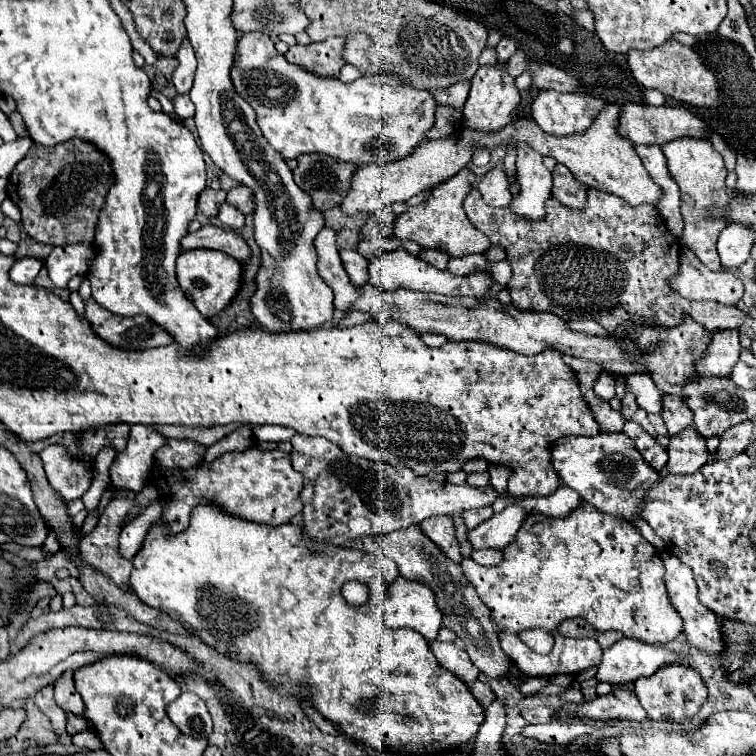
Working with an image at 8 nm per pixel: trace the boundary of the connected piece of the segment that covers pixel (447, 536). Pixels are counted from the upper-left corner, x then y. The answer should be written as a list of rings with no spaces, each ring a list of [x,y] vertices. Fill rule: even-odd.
[[[427,518],[427,522],[419,524],[421,532],[437,544],[437,548],[453,562],[461,564],[463,556],[459,552],[459,544],[455,540],[455,530],[451,518]]]

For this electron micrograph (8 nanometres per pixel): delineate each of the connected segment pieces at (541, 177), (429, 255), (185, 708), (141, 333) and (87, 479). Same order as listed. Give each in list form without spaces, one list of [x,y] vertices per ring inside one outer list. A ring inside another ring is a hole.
[[[519,144],[517,146],[517,182],[521,184],[521,194],[513,200],[513,210],[525,218],[537,220],[543,218],[543,202],[551,196],[551,172],[543,166],[543,156],[535,152],[529,144]]]
[[[421,250],[421,254],[419,254],[427,264],[431,264],[431,266],[435,266],[437,270],[445,270],[447,268],[447,254],[443,254],[443,252],[439,252],[439,250]]]
[[[183,692],[177,700],[167,706],[169,720],[191,738],[207,738],[211,734],[211,716],[205,702],[193,694]]]
[[[93,298],[85,308],[85,318],[91,324],[91,330],[119,350],[149,350],[171,344],[171,338],[147,318],[119,318],[103,310]]]
[[[49,444],[39,452],[51,488],[61,496],[63,504],[81,498],[91,486],[91,468],[87,462],[67,452],[63,444]]]

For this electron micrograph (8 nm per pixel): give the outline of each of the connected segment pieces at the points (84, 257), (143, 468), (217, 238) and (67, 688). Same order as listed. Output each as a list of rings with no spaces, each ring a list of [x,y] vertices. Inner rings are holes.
[[[81,242],[81,244],[67,244],[67,246],[55,246],[49,258],[45,260],[45,266],[49,270],[49,278],[55,286],[69,290],[67,282],[75,274],[85,274],[85,270],[93,264],[95,258],[95,246]]]
[[[133,424],[125,452],[123,450],[117,452],[109,468],[113,486],[141,492],[141,488],[149,478],[151,456],[163,444],[165,444],[165,438],[157,434],[153,428]]]
[[[211,224],[203,226],[201,230],[197,230],[193,234],[185,234],[181,238],[181,248],[183,250],[195,250],[195,248],[219,250],[231,258],[237,258],[239,262],[249,258],[249,246],[237,232],[219,228],[219,226],[211,226]]]
[[[65,672],[57,682],[55,682],[55,702],[65,710],[65,712],[75,712],[83,714],[83,700],[79,698],[75,686],[73,686],[73,672]]]

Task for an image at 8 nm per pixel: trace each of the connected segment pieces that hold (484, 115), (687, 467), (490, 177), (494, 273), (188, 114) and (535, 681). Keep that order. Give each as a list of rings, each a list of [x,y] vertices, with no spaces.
[[[503,64],[483,66],[471,78],[471,92],[463,106],[463,124],[479,132],[499,132],[511,122],[517,104],[519,104],[519,92],[513,84],[513,78],[507,74],[507,66]]]
[[[693,426],[671,436],[667,452],[669,474],[691,474],[709,462],[707,442],[703,436],[699,436],[699,432]]]
[[[493,168],[489,170],[481,182],[479,182],[479,192],[483,200],[493,206],[493,208],[507,208],[511,202],[511,192],[509,192],[509,178],[503,168]]]
[[[507,260],[493,262],[493,264],[489,264],[487,270],[489,270],[493,282],[497,282],[497,284],[501,284],[501,286],[507,286],[507,282],[509,282],[509,278],[511,278],[511,266],[509,266]]]
[[[188,93],[177,94],[177,96],[173,99],[173,105],[175,107],[176,113],[178,114],[181,120],[186,120],[188,118],[194,117],[195,107],[189,99]]]
[[[527,676],[527,678],[521,680],[521,684],[517,686],[517,690],[521,692],[521,696],[527,698],[527,696],[533,696],[539,690],[547,688],[547,686],[549,686],[549,678],[531,678],[531,676]]]

